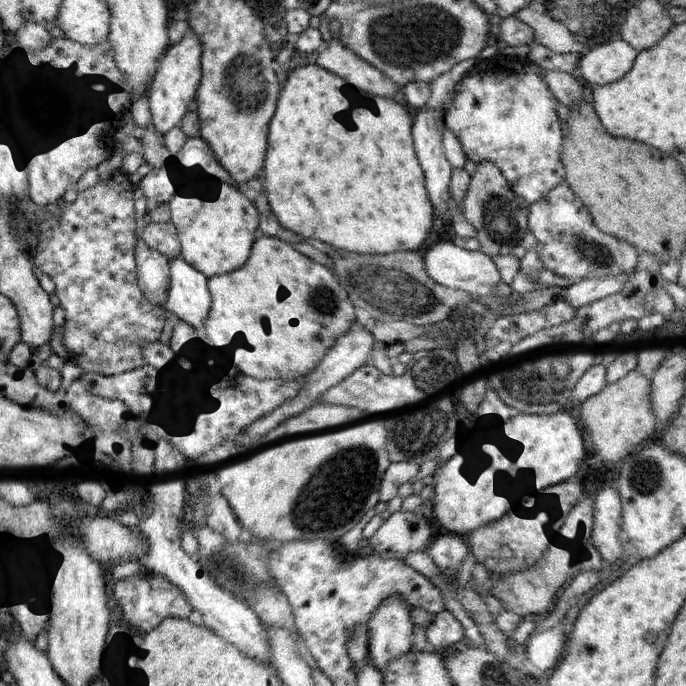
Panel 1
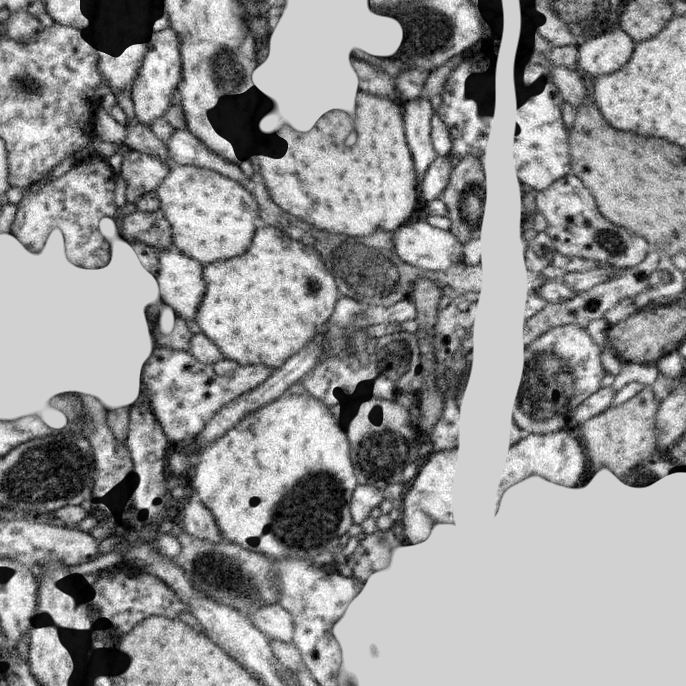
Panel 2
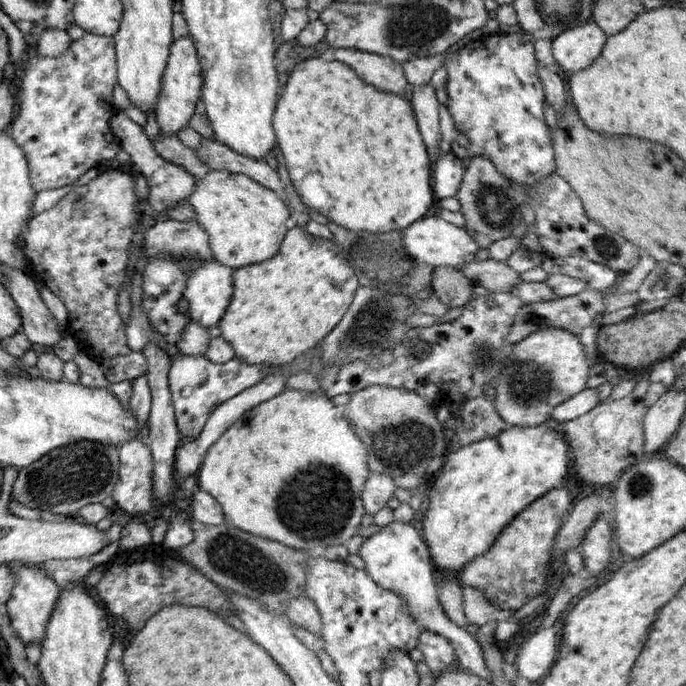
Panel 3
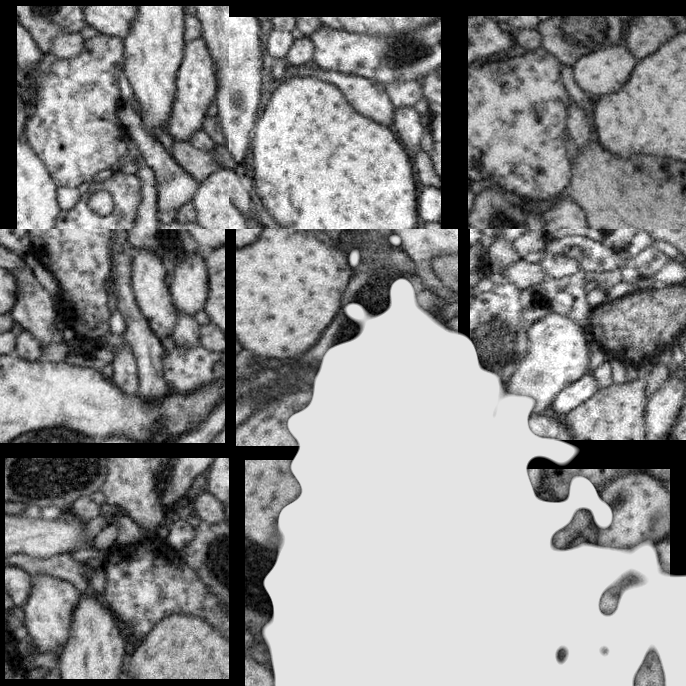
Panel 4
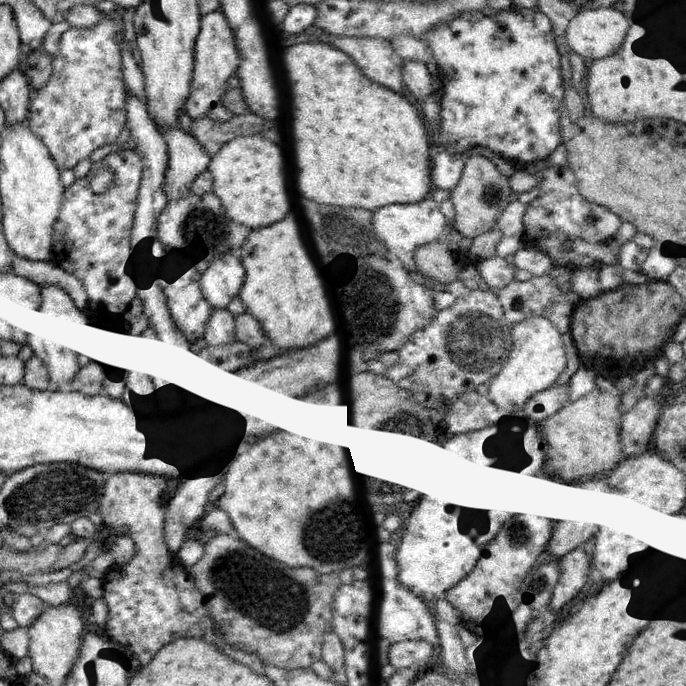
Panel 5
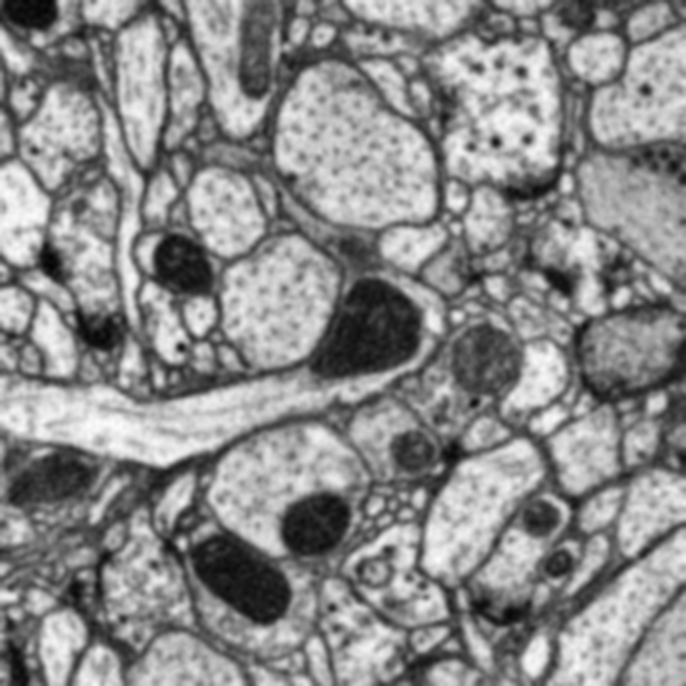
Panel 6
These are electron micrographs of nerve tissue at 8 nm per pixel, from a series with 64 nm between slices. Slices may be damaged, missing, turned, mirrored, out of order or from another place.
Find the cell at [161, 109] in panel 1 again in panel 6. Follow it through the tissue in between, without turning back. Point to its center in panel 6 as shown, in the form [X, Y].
[187, 86]

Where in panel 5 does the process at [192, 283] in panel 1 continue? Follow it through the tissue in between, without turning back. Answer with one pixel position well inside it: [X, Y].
[223, 278]

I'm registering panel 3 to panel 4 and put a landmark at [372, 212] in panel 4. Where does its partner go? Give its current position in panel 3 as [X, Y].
[395, 191]

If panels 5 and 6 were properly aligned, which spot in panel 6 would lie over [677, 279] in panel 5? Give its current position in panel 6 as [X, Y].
[679, 302]

